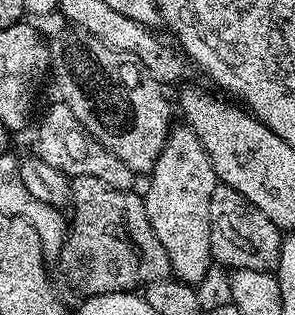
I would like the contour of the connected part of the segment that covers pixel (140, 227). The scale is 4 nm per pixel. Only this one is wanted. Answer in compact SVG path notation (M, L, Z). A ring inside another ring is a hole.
M72 176L71 179L71 212L73 223L68 224L65 244L61 250L59 266L69 283L86 296L115 293L116 291L132 291L144 289L150 283L158 283L160 279L170 278L167 249L159 245L159 237L155 237L155 229L151 229L151 221L145 212L145 201L136 190L116 191L107 186L99 177Z

